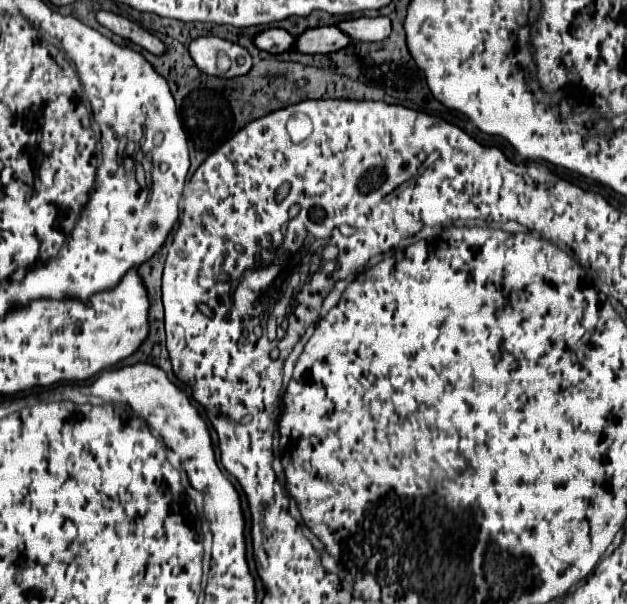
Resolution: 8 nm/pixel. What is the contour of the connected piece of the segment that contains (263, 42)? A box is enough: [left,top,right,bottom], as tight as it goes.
[255,28,295,54]

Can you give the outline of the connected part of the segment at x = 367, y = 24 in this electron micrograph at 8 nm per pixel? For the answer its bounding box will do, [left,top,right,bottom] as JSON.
[337,16,391,42]

